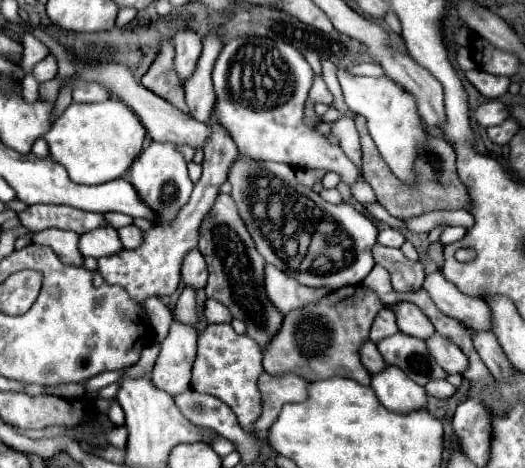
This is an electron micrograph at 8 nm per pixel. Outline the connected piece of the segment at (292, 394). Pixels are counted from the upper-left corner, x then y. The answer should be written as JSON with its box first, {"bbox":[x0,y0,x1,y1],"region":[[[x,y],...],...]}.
{"bbox":[255,373,308,434],"region":[[[264,373],[258,381],[258,389],[264,401],[264,413],[258,419],[258,423],[255,423],[256,433],[266,434],[284,403],[300,403],[302,399],[306,399],[308,397],[306,387],[308,381],[300,379],[294,373],[280,373],[280,375]]]}

